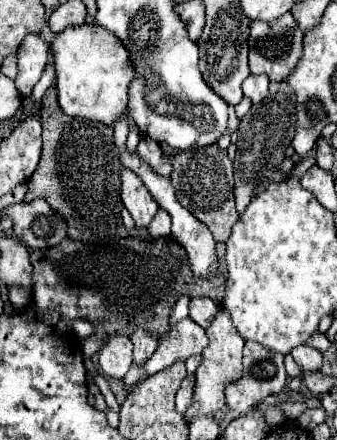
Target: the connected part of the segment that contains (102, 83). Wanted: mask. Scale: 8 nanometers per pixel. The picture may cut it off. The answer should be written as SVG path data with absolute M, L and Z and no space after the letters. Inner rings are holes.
M86 23L82 27L70 27L56 35L52 41L52 55L56 63L56 89L58 89L58 103L62 111L70 117L82 117L100 121L104 125L116 123L124 113L128 113L128 87L134 79L134 67L130 65L130 55L124 43L112 35L110 31Z

